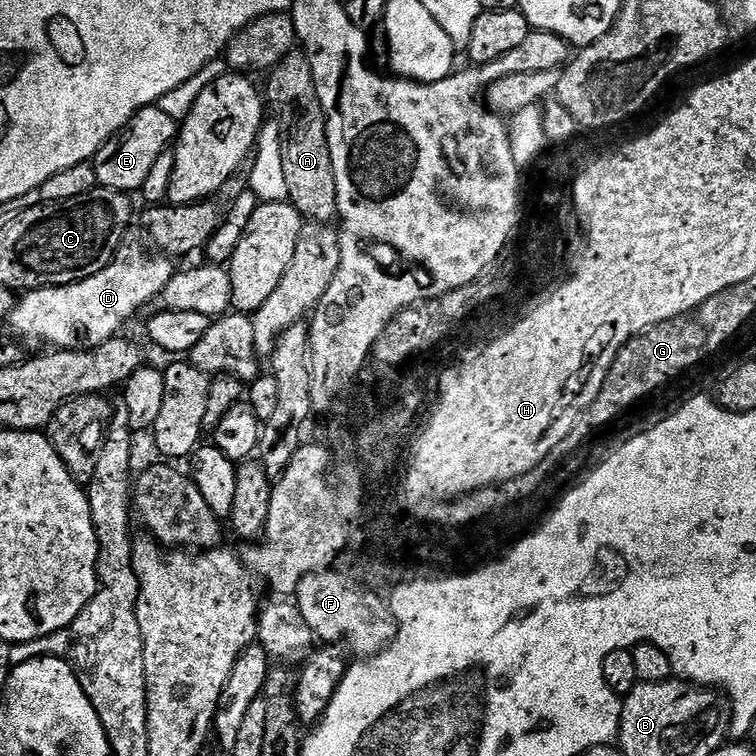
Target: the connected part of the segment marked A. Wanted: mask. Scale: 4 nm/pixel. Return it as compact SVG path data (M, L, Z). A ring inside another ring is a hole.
M293 50L289 56L282 58L278 67L267 73L266 80L268 80L266 104L281 128L281 164L288 190L288 200L299 210L305 221L327 225L332 222L332 219L335 221L338 216L336 207L338 186L334 182L334 162L330 158L326 114L322 110L322 102L318 98L318 90L314 86L314 74L310 70L310 62L303 51Z

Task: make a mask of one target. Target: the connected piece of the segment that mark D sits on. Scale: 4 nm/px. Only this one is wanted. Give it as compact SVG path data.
M163 254L156 256L124 256L112 261L106 270L94 274L76 284L63 284L57 288L34 288L25 291L17 299L12 313L8 315L6 324L20 336L29 336L32 340L45 340L48 346L60 350L72 350L80 340L80 324L124 324L143 304L151 305L161 290L170 282L174 274L173 261Z

